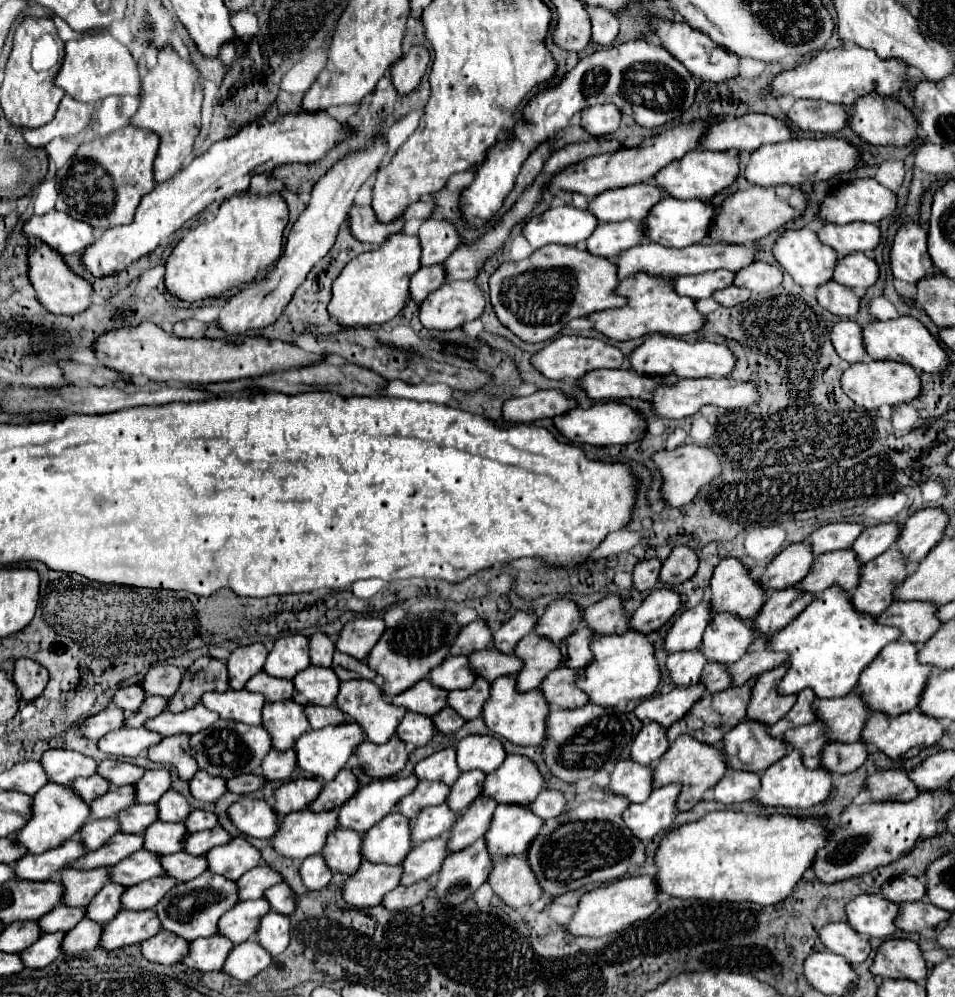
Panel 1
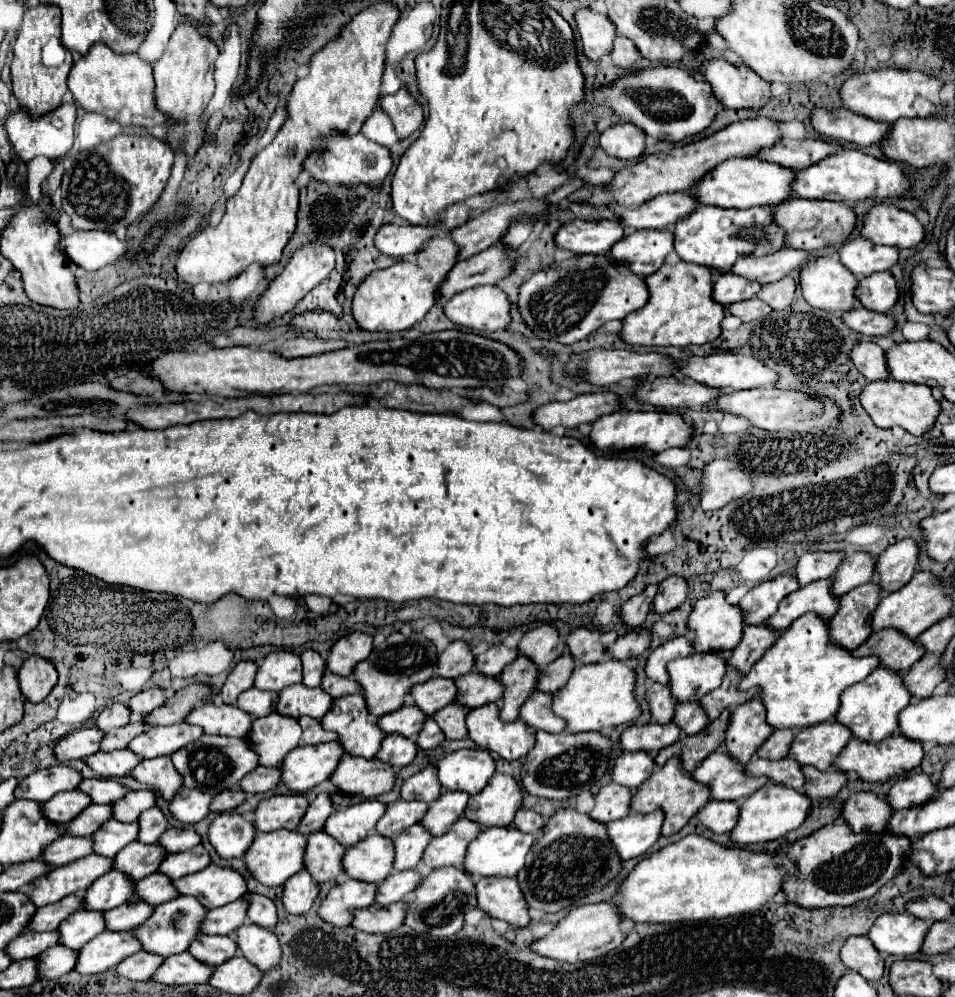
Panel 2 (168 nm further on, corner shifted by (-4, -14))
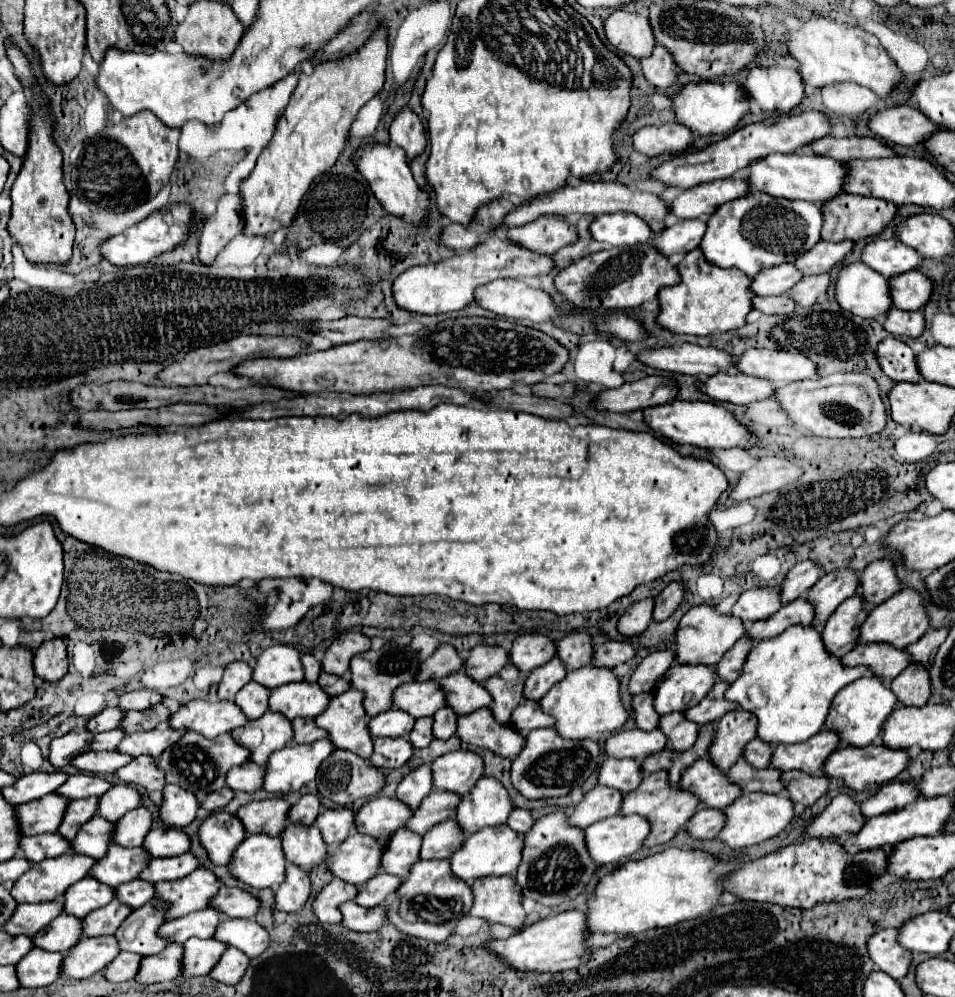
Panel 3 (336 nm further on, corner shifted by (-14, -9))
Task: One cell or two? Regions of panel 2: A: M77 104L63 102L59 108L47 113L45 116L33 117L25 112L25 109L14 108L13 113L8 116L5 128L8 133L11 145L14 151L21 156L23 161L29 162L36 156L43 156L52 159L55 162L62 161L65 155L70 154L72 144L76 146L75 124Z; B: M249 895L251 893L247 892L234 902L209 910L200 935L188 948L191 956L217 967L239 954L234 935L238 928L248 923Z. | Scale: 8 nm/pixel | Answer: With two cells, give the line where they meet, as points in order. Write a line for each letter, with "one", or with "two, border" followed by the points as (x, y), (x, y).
A: one
B: two, border (201, 933), (230, 934), (233, 936)

